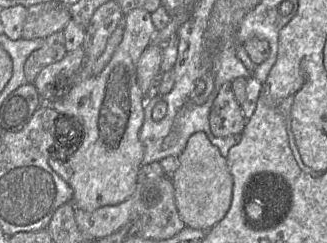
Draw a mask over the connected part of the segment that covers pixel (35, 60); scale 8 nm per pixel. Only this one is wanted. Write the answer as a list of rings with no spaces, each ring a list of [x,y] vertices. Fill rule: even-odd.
[[[62,31],[44,38],[42,46],[33,51],[24,63],[24,75],[29,83],[33,83],[38,73],[47,65],[60,61],[67,51]]]

